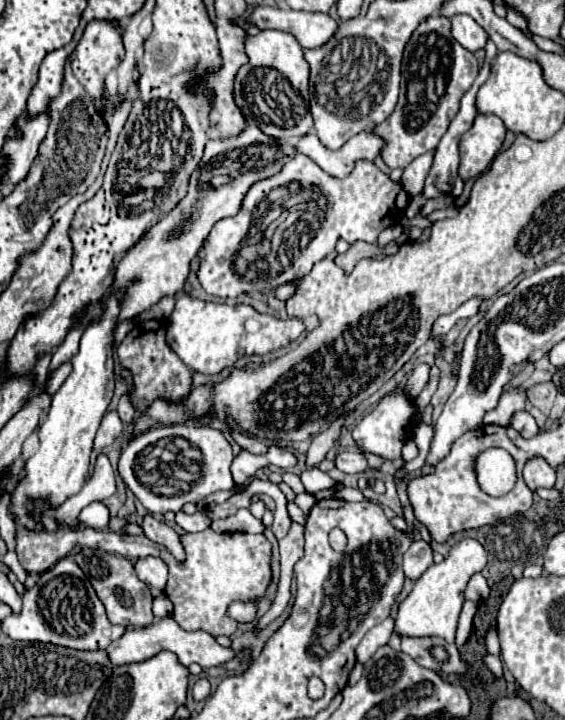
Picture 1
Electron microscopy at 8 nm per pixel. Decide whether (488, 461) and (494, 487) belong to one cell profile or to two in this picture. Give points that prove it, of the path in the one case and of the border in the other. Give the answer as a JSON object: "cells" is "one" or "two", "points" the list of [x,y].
{"cells":"one","points":[[494,474]]}

